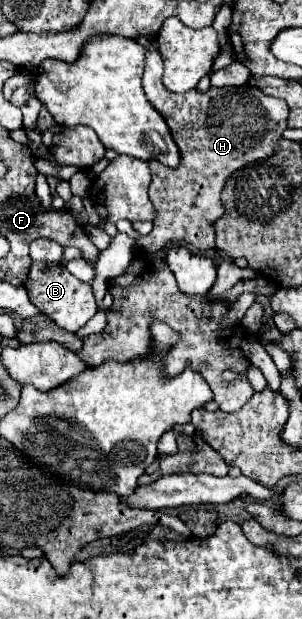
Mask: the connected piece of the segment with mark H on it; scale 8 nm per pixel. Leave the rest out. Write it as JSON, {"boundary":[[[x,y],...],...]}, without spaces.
{"boundary":[[[154,46],[146,48],[142,88],[148,102],[166,120],[178,150],[182,150],[182,160],[176,168],[150,162],[150,202],[156,210],[154,230],[136,238],[136,242],[138,246],[142,244],[146,252],[158,252],[168,246],[170,240],[186,240],[198,250],[212,250],[214,220],[218,220],[224,210],[220,202],[224,182],[234,170],[248,162],[264,160],[274,152],[274,144],[286,130],[286,102],[266,96],[248,84],[242,88],[210,88],[204,94],[198,90],[186,94],[166,92],[162,86],[162,58]]]}

